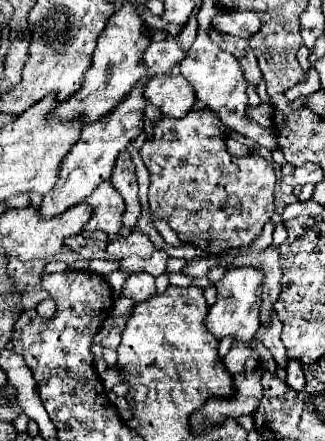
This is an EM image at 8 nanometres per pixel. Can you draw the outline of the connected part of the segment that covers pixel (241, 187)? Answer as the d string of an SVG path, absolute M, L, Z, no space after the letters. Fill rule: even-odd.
M195 110L183 118L163 116L153 130L153 138L147 140L139 152L151 176L151 212L157 218L165 218L181 242L193 244L209 254L219 254L253 242L261 234L265 222L269 222L275 212L273 192L277 178L271 168L271 162L267 162L261 156L231 156L225 146L225 126L221 124L221 120L217 120L217 114L213 114L211 110Z

